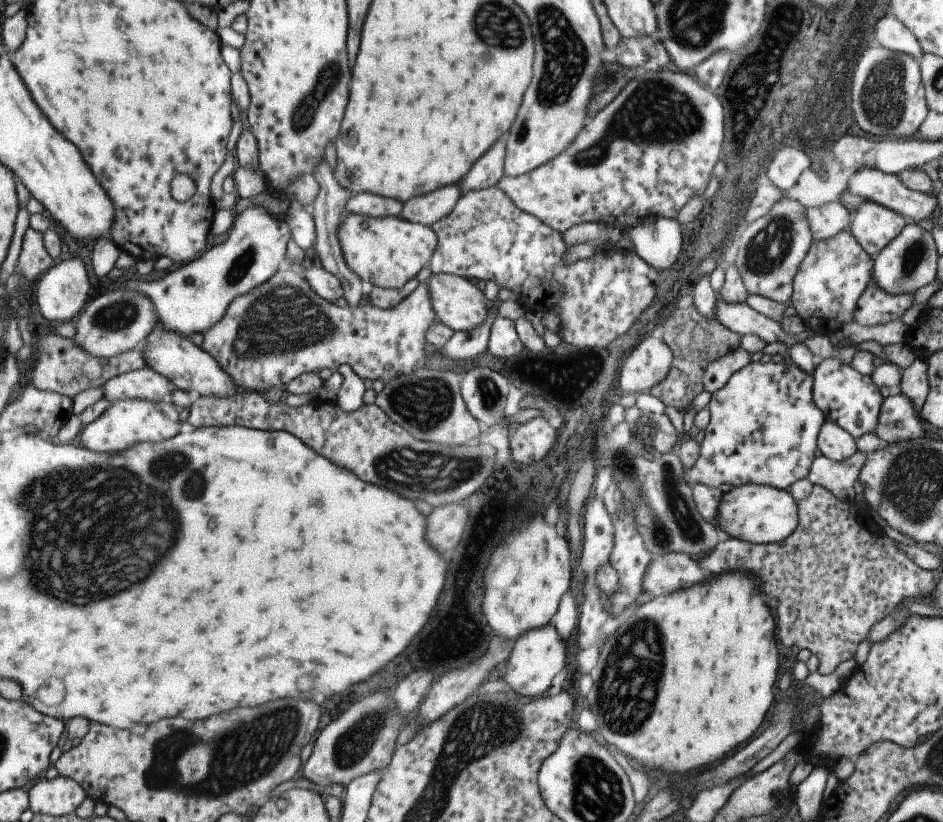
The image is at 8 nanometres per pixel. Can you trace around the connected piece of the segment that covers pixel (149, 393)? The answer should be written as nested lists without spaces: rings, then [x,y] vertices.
[[[143,366],[107,379],[102,385],[102,398],[108,403],[121,399],[144,401],[168,400],[168,394],[175,389],[164,376]]]

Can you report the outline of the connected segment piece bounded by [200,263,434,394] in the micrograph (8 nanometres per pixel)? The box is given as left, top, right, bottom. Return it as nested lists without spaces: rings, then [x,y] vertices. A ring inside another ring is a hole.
[[[283,263],[271,278],[228,302],[221,318],[202,332],[200,347],[215,359],[240,390],[264,394],[273,387],[285,388],[290,380],[300,374],[315,373],[322,368],[335,371],[343,364],[349,365],[362,381],[381,380],[385,384],[425,366],[427,342],[424,334],[433,317],[425,283],[419,282],[403,300],[386,309],[371,304],[339,307],[317,296],[297,269]]]

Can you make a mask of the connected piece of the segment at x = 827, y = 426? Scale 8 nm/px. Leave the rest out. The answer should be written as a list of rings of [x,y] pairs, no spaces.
[[[825,419],[816,436],[816,447],[823,457],[832,461],[842,461],[857,451],[855,441],[845,429]]]

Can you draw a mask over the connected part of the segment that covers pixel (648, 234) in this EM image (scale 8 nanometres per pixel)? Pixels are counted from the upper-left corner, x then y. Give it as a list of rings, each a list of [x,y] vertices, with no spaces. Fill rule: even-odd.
[[[656,218],[624,230],[631,240],[631,251],[658,273],[667,273],[681,252],[681,230],[674,219]]]

